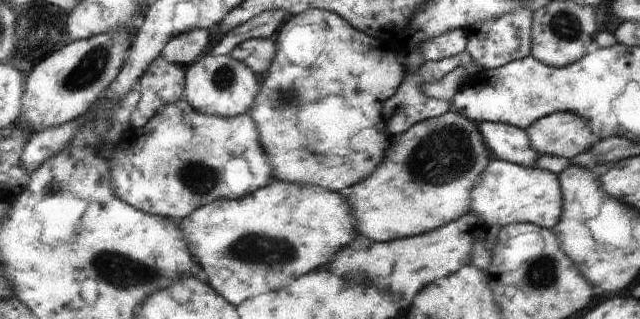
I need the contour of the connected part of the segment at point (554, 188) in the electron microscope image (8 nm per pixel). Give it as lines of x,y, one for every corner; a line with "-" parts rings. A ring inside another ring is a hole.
505,160
489,161
469,197
471,197
470,213
481,217
488,227
533,223
552,230
564,213
564,195
559,175
539,167
525,167

